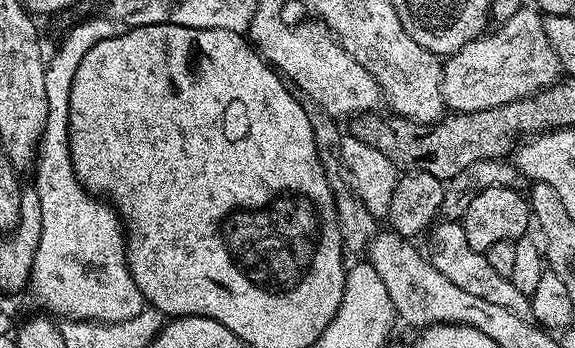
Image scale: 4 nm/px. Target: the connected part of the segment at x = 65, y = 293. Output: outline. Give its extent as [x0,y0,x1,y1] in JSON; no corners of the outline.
[34,19,146,323]

